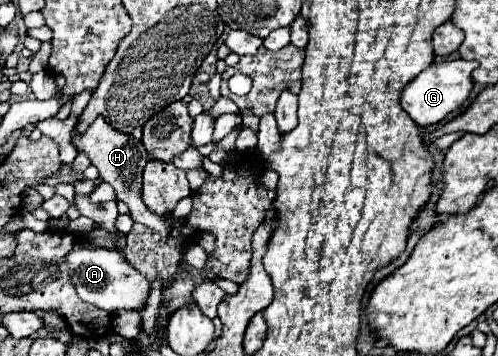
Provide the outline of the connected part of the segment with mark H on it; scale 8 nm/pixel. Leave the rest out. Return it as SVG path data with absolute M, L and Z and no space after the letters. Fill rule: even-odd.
M97 116L95 122L83 134L73 128L71 142L77 148L77 152L83 152L83 154L89 156L91 164L97 166L101 178L115 188L117 200L121 200L121 202L125 202L129 206L131 218L135 222L145 224L147 228L151 228L153 232L157 232L163 238L169 236L171 228L167 224L167 218L165 216L159 216L157 212L151 212L143 204L143 200L141 200L141 174L143 174L143 168L145 168L149 156L147 156L147 152L145 152L145 148L143 148L143 144L139 140L133 140L133 136L129 136L129 134L121 134L103 116Z

